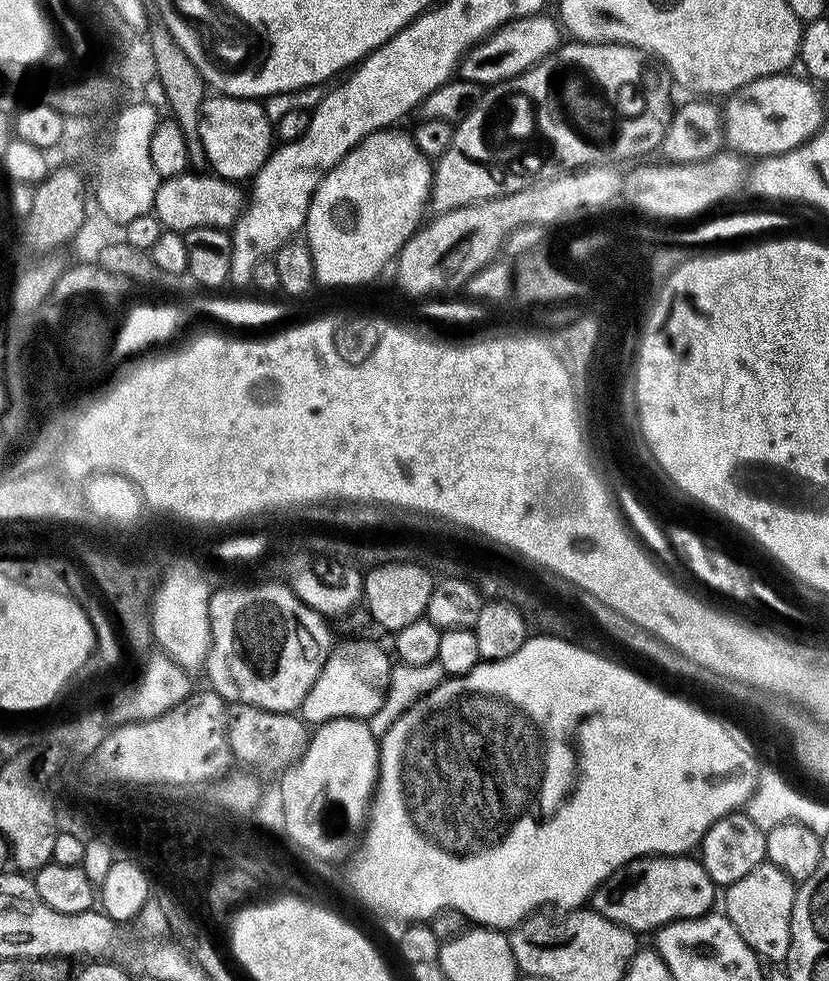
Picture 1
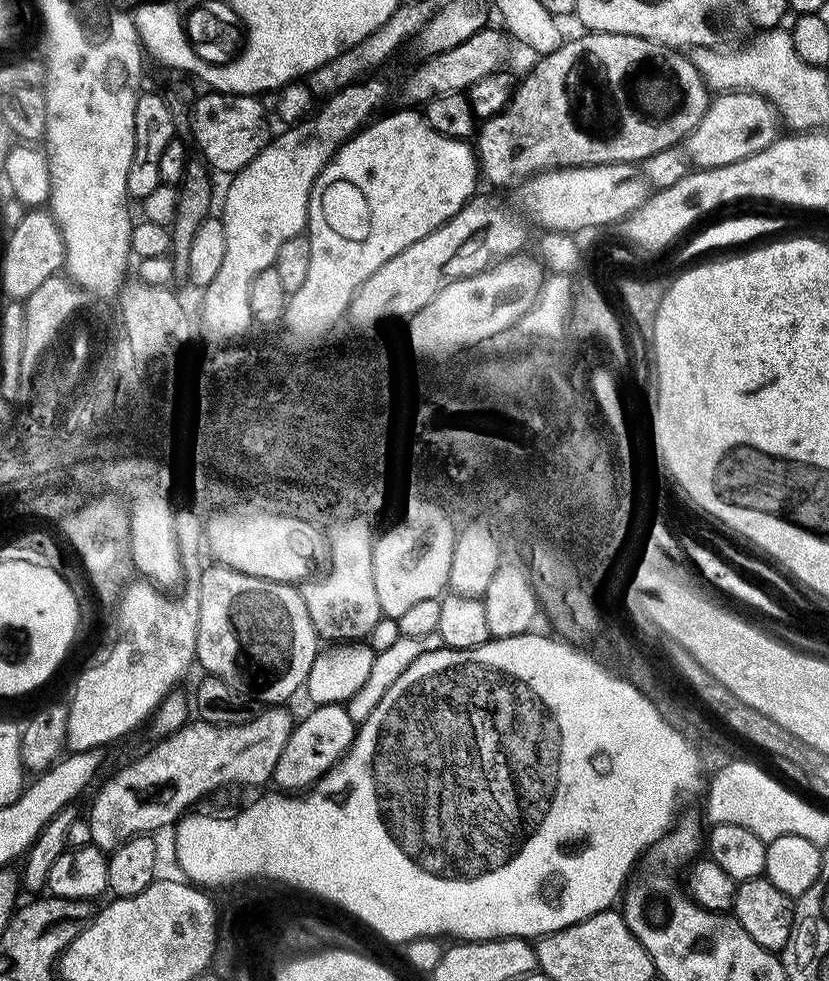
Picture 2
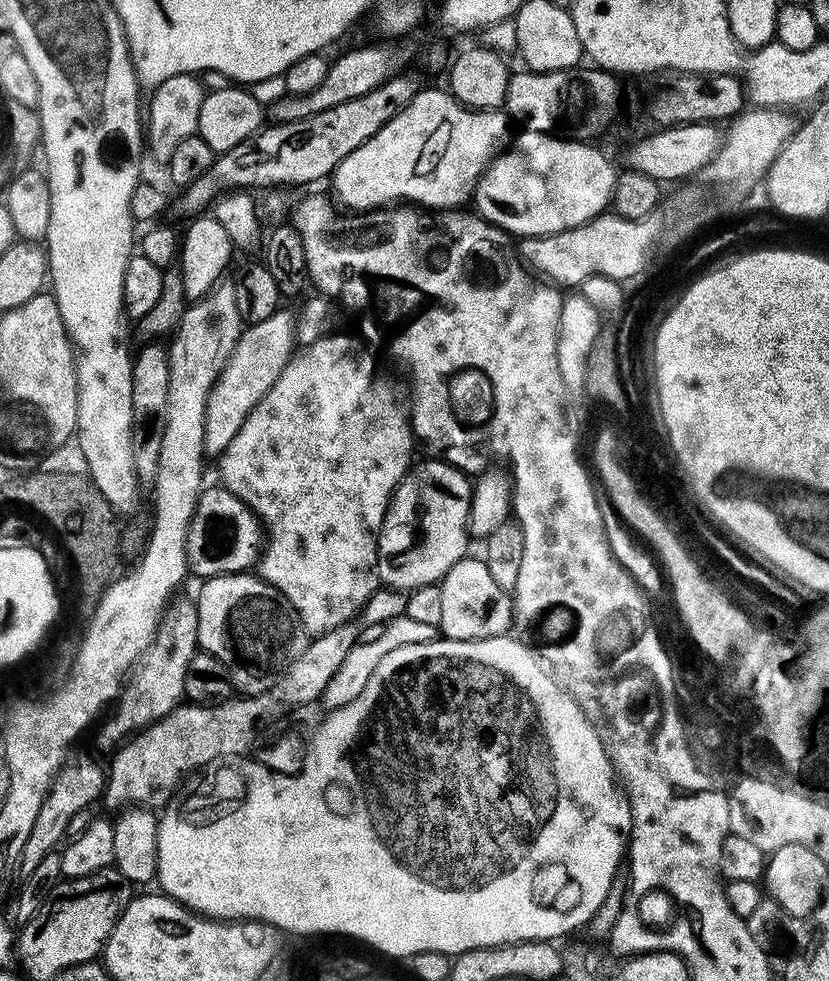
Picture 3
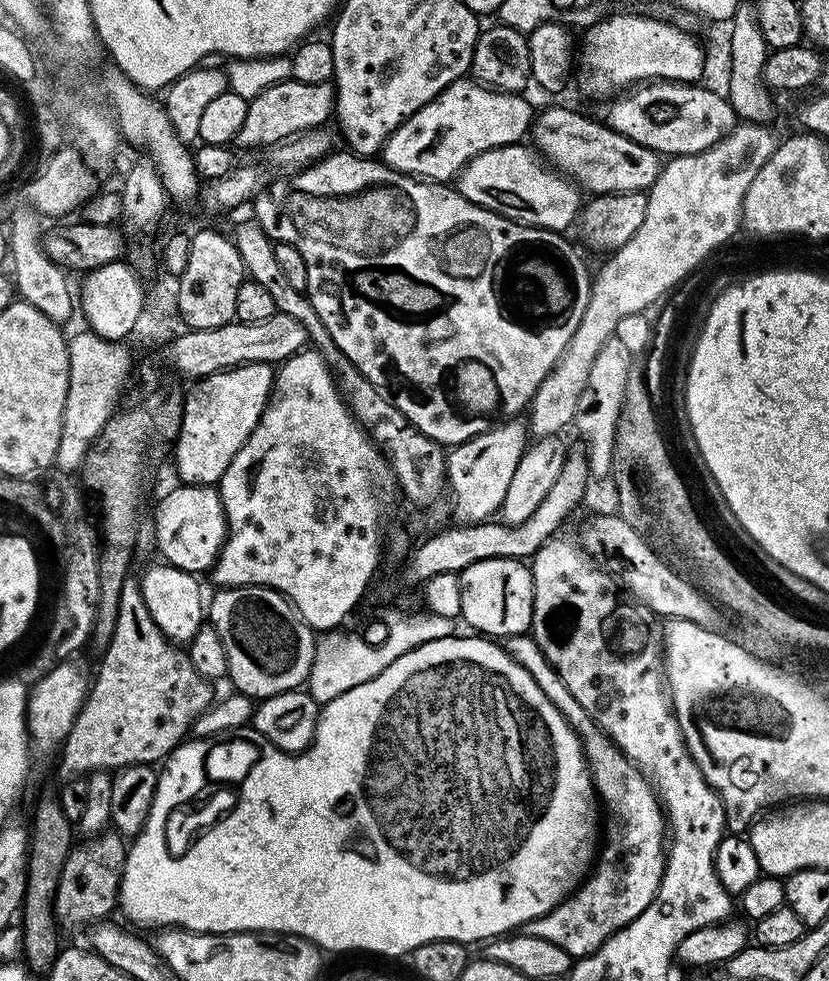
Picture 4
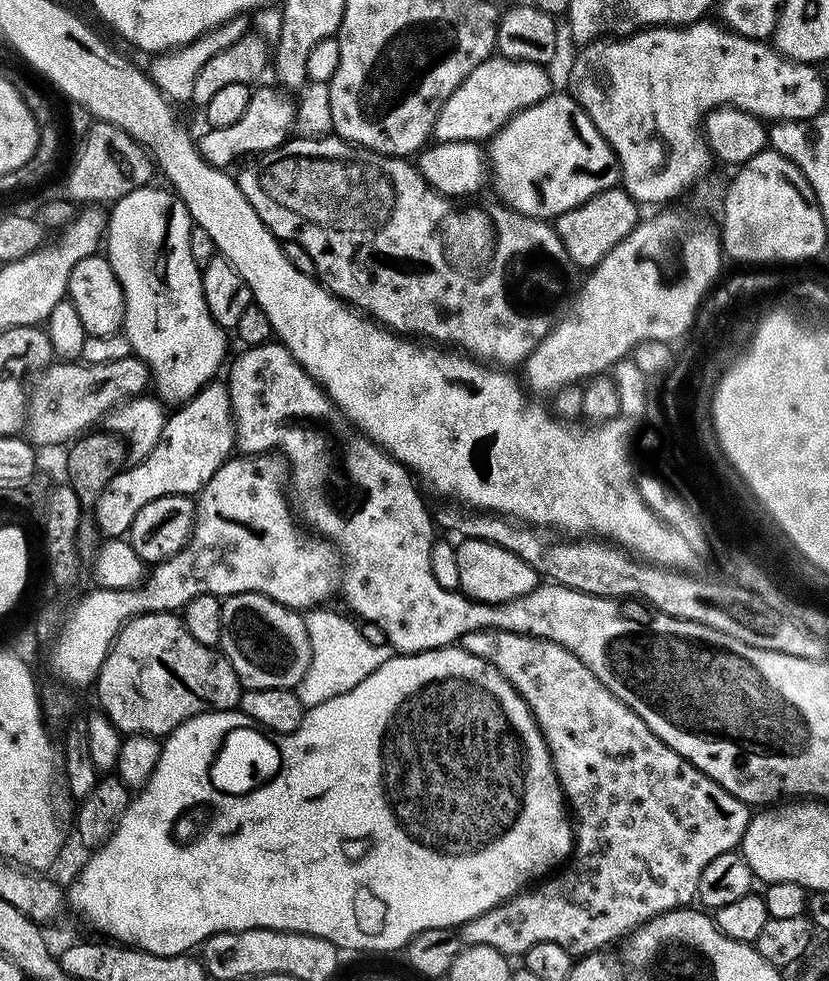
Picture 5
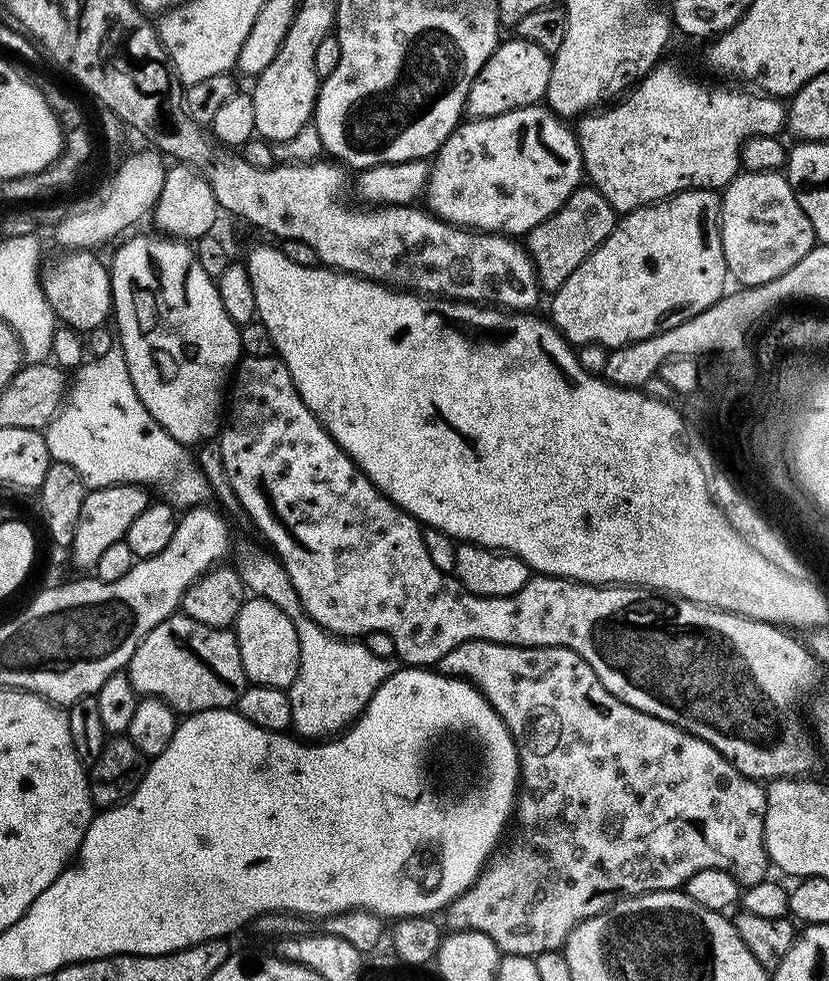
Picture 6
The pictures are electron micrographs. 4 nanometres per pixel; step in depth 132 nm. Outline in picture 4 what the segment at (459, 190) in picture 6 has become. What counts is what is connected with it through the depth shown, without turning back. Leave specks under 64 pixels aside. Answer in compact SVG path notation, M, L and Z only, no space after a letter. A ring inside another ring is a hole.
M548 108L535 117L530 129L530 144L553 169L572 181L576 187L592 196L605 196L611 192L648 192L659 177L662 160L657 153L643 148L638 142L618 134L607 123L591 120L572 108Z

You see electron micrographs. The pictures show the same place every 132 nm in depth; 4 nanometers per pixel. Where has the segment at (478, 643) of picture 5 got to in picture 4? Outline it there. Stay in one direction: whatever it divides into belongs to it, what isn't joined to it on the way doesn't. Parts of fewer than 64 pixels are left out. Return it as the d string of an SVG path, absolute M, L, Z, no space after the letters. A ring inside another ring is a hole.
M531 635L507 637L506 650L512 655L514 662L518 662L532 675L534 682L542 686L546 698L550 698L550 702L558 706L560 713L568 719L569 726L580 737L580 743L584 746L584 758L588 761L588 771L599 803L602 805L602 843L599 845L598 855L595 857L590 874L580 881L579 888L572 895L564 897L564 901L554 906L554 910L524 925L522 932L526 936L546 938L546 942L554 942L554 946L562 946L562 950L566 950L566 954L574 958L588 956L594 950L598 950L598 946L602 946L602 942L610 939L620 928L625 928L630 922L634 922L634 918L638 918L638 914L642 914L642 910L646 910L646 906L650 906L650 902L656 897L666 863L665 809L649 777L625 756L622 749L612 743L607 732L592 719L586 709L579 705L578 699L574 698L574 694L563 684L562 678L543 656L542 650L533 642Z

